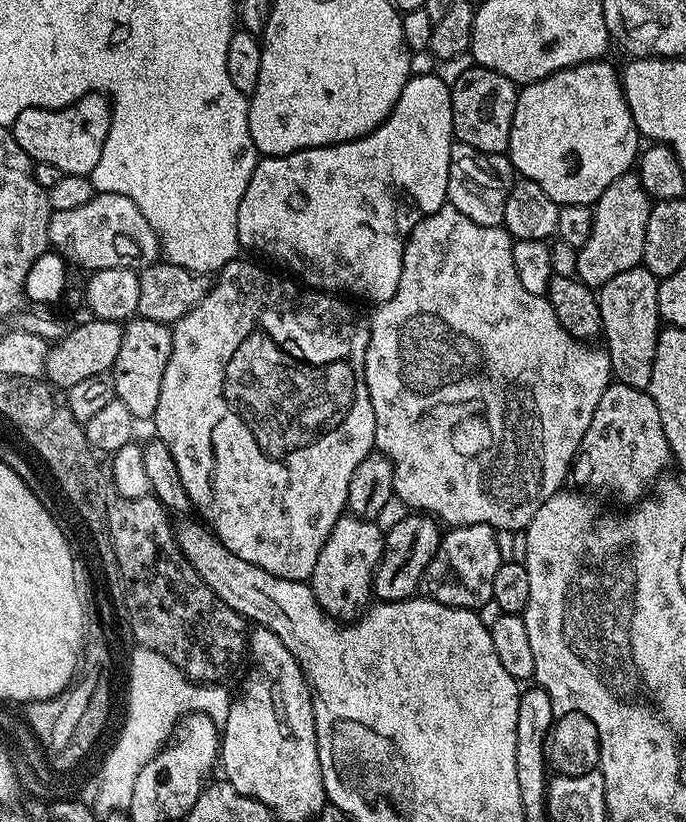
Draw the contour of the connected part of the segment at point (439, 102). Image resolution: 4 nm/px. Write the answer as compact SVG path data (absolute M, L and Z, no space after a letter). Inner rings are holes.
M413 74L409 76L406 86L402 90L402 94L398 98L398 102L394 107L392 107L392 113L385 118L383 122L378 125L378 127L372 131L368 132L365 136L359 136L356 140L348 140L344 144L331 144L325 148L307 148L301 152L291 152L285 156L266 156L257 159L256 169L254 174L250 174L250 182L246 186L246 194L242 194L242 202L238 206L238 222L236 223L236 233L240 239L241 249L245 253L257 252L260 256L265 256L268 260L273 260L276 264L281 264L284 268L289 268L291 275L298 278L301 285L314 288L318 292L326 292L329 294L343 294L345 297L353 298L352 296L357 296L360 300L369 300L372 306L379 306L385 304L387 300L394 296L394 290L397 289L398 278L401 274L401 256L404 253L404 241L407 240L408 234L412 232L414 226L426 218L430 214L434 214L439 208L445 207L448 198L448 175L450 174L450 150L454 143L454 137L452 135L452 89L443 80L440 79L439 75L432 74L432 76L419 76L419 74Z

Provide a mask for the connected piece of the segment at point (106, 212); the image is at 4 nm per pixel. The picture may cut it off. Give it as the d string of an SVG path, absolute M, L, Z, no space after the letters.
M96 192L90 198L90 202L77 206L75 210L53 212L48 227L48 242L69 265L81 264L92 272L107 268L139 270L149 268L158 260L158 241L152 227L146 222L146 218L142 218L142 212L138 210L138 206L134 206L134 202L130 202L130 198L113 192Z

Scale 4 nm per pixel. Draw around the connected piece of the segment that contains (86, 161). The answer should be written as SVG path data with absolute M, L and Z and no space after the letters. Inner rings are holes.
M91 90L85 92L85 96L73 104L65 103L59 108L27 108L11 121L12 137L36 164L47 162L49 166L58 166L65 176L91 177L94 166L98 166L98 158L102 158L112 110L107 95Z

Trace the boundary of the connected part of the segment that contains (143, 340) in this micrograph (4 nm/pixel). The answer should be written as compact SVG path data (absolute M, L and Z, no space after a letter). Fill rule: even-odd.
M143 318L129 319L123 329L122 346L118 346L118 358L114 358L110 369L115 399L130 410L137 422L148 422L158 408L158 390L162 388L162 374L172 349L172 330L167 324Z

